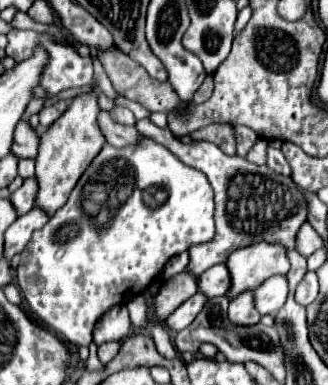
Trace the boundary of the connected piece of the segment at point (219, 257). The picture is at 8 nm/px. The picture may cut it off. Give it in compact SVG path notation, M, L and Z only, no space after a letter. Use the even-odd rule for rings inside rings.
M114 106L110 110L112 120L118 124L134 126L142 136L150 136L158 144L164 144L170 152L174 152L184 164L198 168L204 172L212 184L214 190L214 204L216 204L216 236L208 244L192 246L190 248L190 262L186 266L186 272L198 276L204 270L208 270L214 264L226 262L226 258L244 246L258 244L258 242L268 242L268 244L284 244L286 248L294 248L294 238L302 222L306 222L308 210L306 210L306 200L292 182L292 178L286 178L268 166L258 166L250 164L246 158L240 156L228 156L224 154L216 144L212 142L190 142L182 144L178 142L170 128L158 128L150 118L138 120L128 108ZM236 176L240 176L240 182L236 182Z

